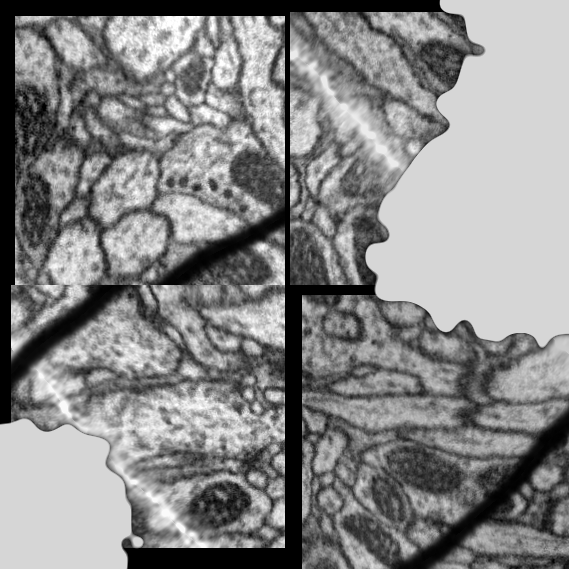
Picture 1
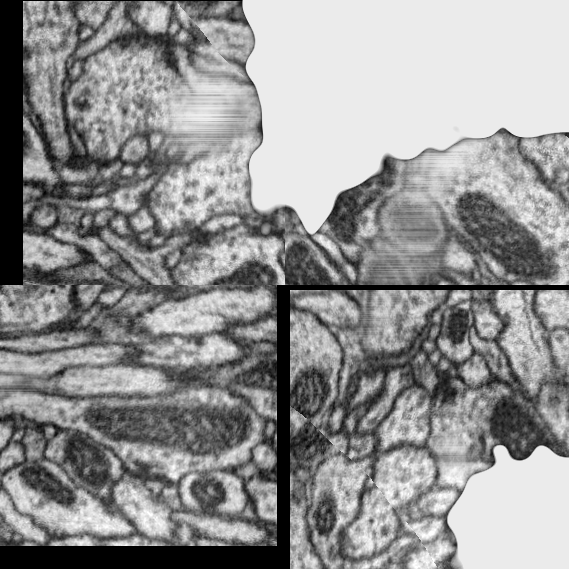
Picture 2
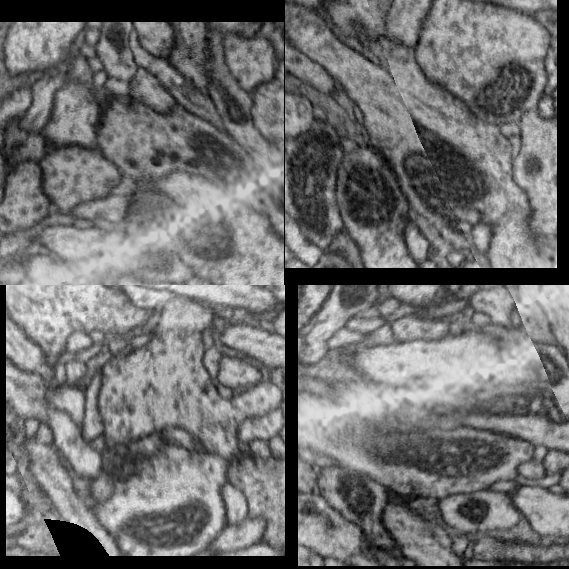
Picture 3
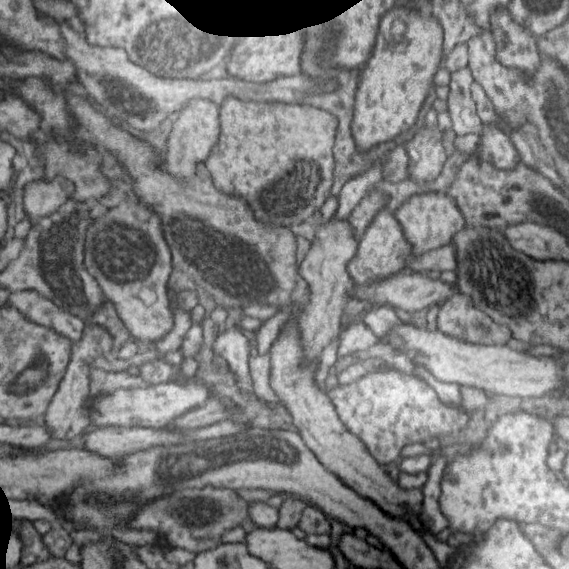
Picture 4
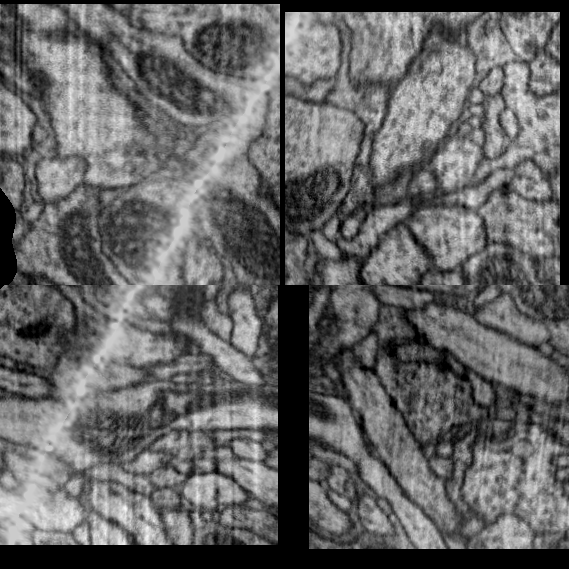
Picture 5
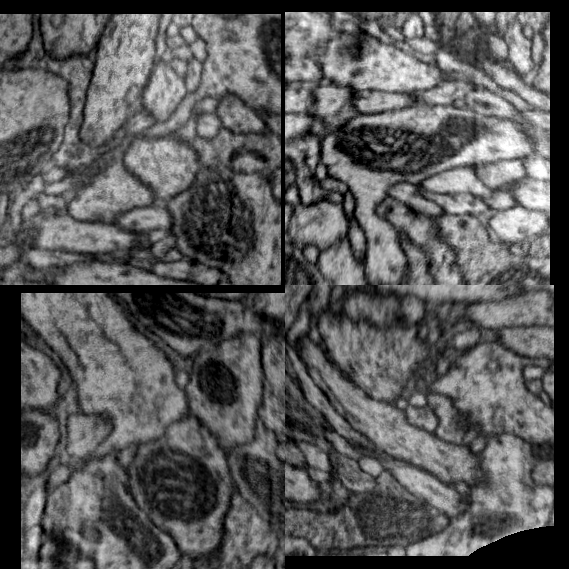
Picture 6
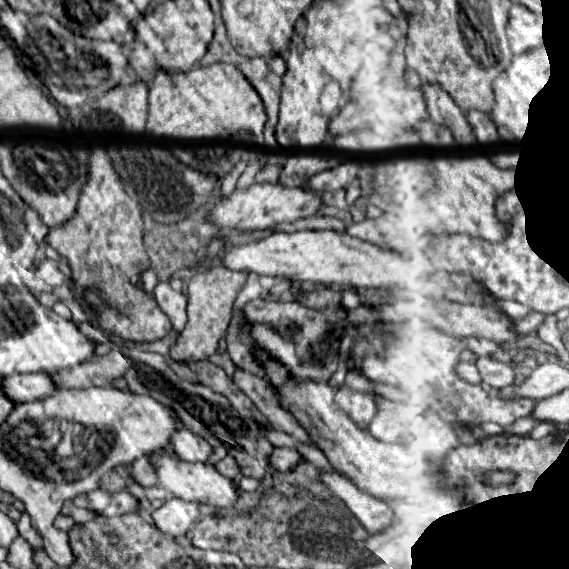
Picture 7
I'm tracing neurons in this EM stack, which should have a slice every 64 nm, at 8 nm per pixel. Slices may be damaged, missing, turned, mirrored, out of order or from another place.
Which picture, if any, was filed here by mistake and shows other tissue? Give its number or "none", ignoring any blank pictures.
none

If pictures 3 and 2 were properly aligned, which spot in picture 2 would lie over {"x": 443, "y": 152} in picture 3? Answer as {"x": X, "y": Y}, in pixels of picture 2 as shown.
{"x": 522, "y": 237}

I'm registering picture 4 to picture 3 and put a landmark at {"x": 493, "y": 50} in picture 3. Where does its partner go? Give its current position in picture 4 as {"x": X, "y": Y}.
{"x": 280, "y": 143}

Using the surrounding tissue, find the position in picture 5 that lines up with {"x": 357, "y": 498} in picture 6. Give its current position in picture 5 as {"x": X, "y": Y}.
{"x": 362, "y": 533}

